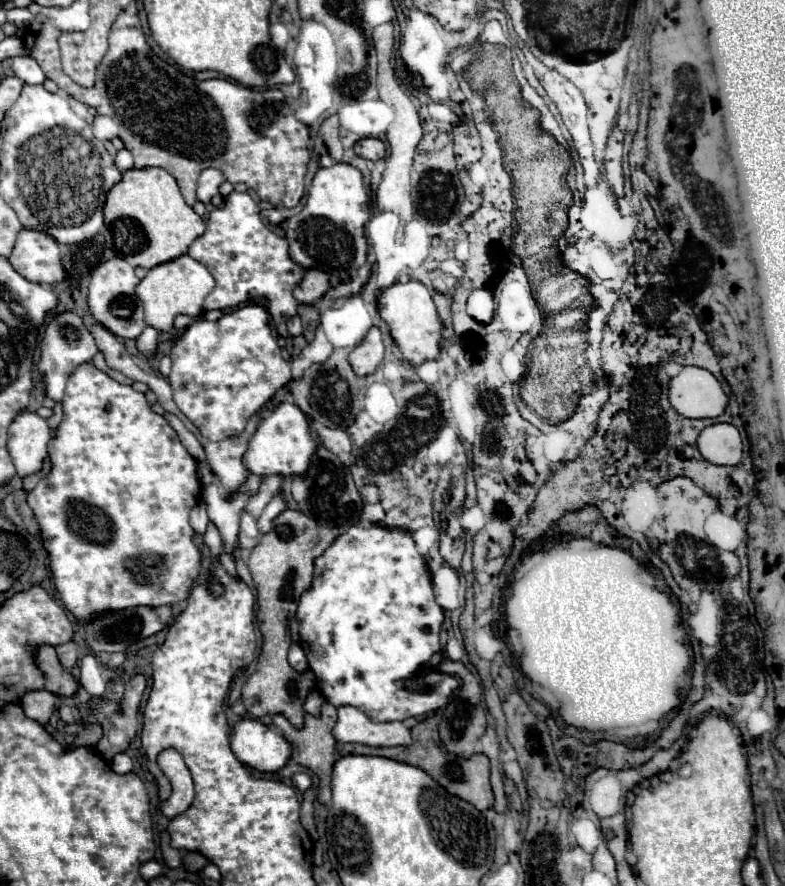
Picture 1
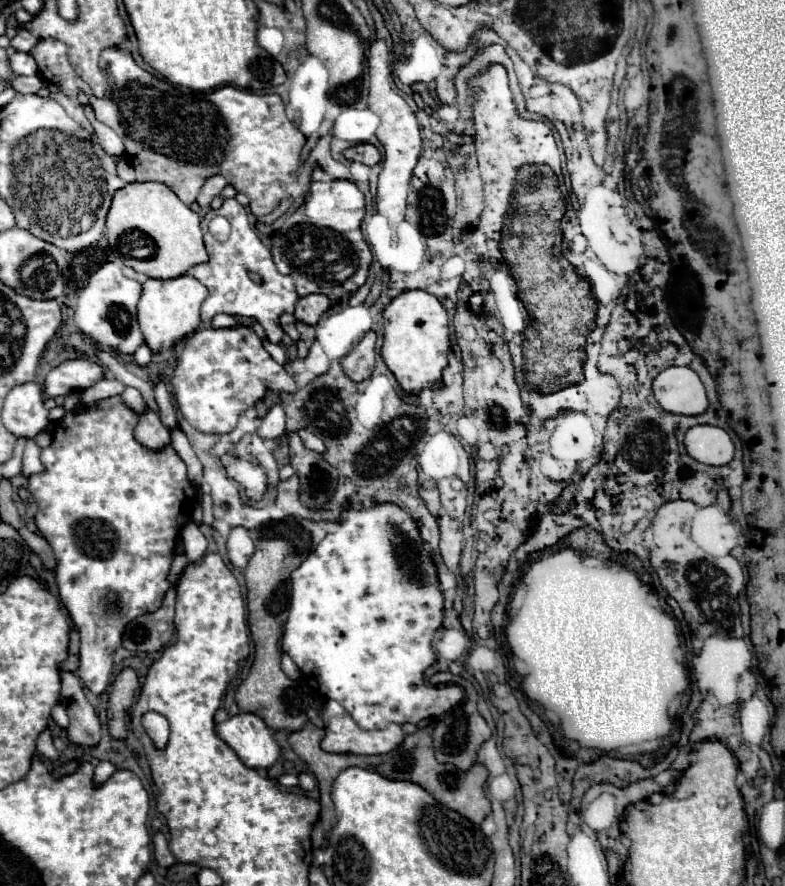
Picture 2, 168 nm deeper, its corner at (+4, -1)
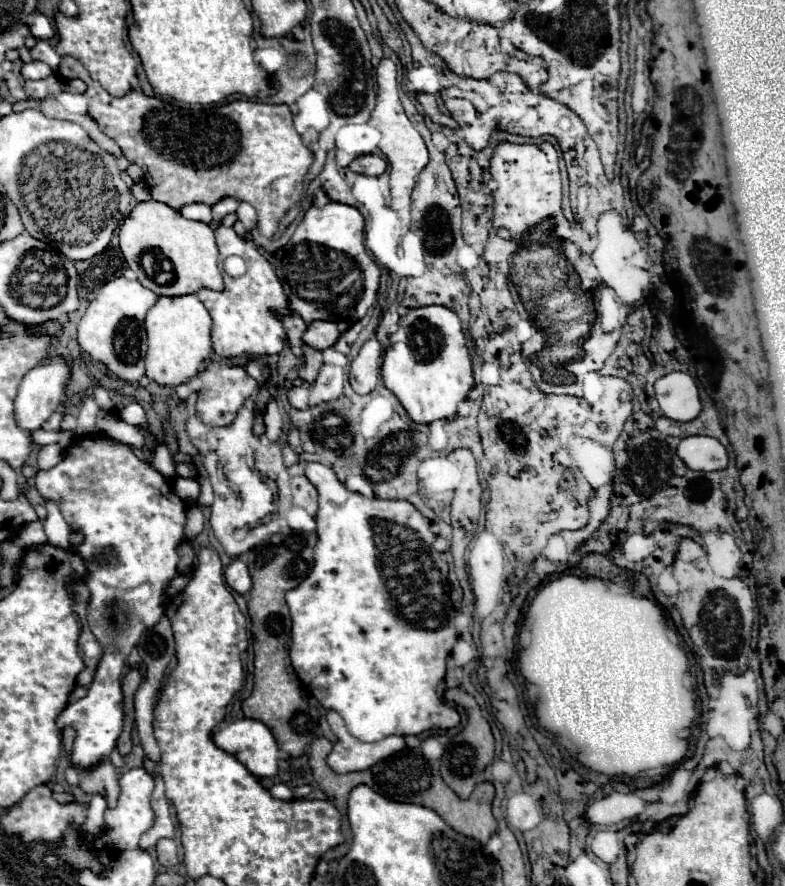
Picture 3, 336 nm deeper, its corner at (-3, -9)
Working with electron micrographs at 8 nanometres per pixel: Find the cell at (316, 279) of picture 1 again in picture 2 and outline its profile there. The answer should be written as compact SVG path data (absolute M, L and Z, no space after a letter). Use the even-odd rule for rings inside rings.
M311 294L309 298L301 298L295 306L295 318L297 322L315 326L319 322L319 318L327 312L329 308L329 298L325 298L323 294Z

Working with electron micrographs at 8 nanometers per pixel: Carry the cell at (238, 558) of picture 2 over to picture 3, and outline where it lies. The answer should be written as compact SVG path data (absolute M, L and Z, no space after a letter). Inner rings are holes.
M234 558L230 562L230 566L224 572L224 578L226 578L226 584L232 590L240 592L240 594L246 594L250 590L250 586L252 586L250 574L248 574L248 566L246 566L246 562L242 558Z

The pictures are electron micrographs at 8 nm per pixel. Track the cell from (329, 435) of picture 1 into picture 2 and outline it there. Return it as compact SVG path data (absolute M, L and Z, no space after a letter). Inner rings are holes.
M299 430L297 432L299 436L301 436L301 440L303 440L303 444L309 448L309 450L313 450L313 452L323 452L325 450L325 446L323 446L323 442L321 442L321 438L317 438L315 434L309 434L307 430Z

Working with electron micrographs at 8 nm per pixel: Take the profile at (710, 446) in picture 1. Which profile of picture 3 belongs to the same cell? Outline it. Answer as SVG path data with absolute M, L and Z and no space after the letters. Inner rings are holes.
M690 436L684 438L678 446L678 456L686 462L688 468L700 472L724 470L728 466L728 452L720 440L712 436Z

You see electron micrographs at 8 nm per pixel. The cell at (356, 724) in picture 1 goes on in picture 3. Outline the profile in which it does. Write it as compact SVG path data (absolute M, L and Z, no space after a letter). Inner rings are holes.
M328 712L326 718L328 718L332 732L338 738L332 754L328 756L328 766L332 770L336 770L338 774L366 770L366 768L374 766L376 762L400 752L406 746L402 736L388 736L388 738L382 738L372 744L360 742L352 734L348 734L344 720L340 718L338 712Z

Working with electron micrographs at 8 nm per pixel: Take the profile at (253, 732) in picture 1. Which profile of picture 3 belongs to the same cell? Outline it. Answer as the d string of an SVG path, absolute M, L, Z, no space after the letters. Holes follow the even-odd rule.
M234 720L214 732L214 744L236 756L254 776L270 778L278 772L278 744L258 720Z

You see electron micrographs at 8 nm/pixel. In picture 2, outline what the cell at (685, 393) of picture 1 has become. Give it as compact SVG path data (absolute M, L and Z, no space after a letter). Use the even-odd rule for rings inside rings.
M669 366L653 380L653 394L663 410L697 416L707 410L707 396L699 376L691 368Z

